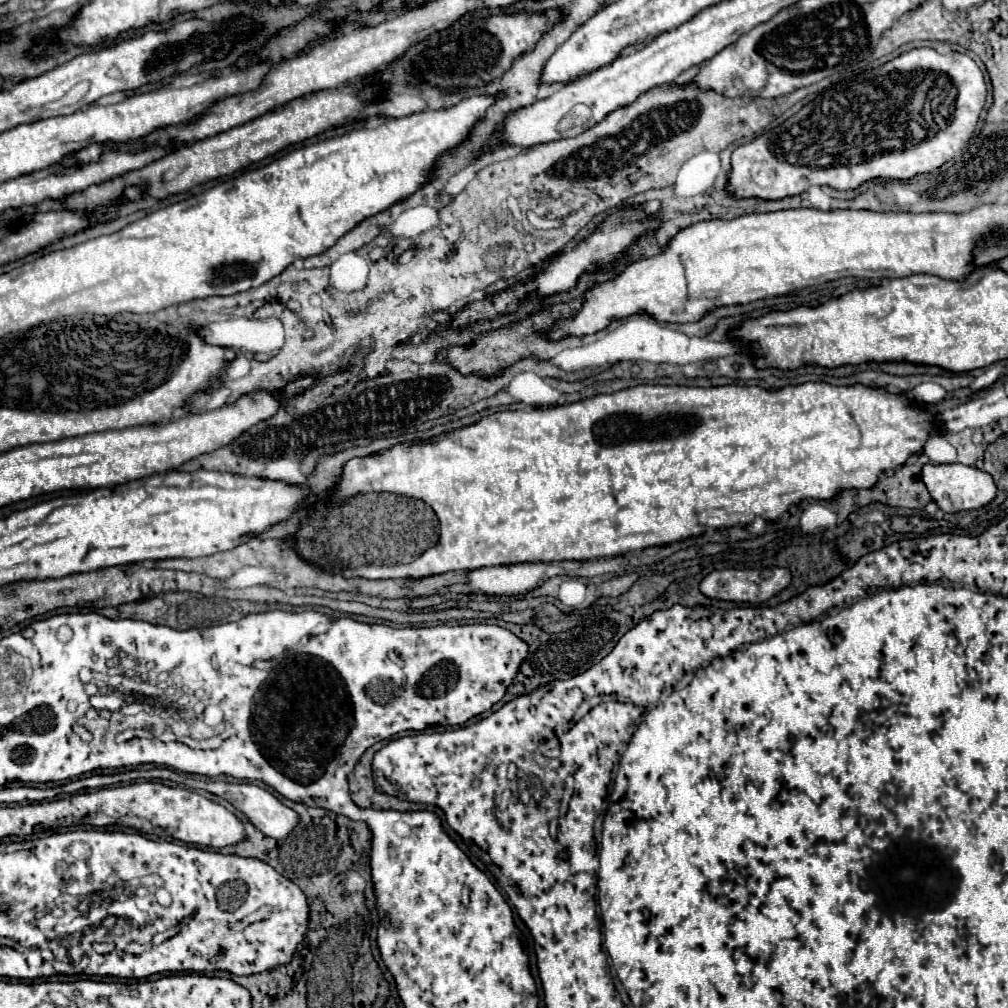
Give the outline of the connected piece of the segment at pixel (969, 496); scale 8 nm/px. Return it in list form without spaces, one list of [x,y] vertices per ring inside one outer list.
[[[928,463],[922,469],[922,481],[928,487],[932,499],[946,513],[984,507],[996,495],[996,485],[990,479],[990,473],[980,471],[976,467],[970,467],[970,465],[962,465],[962,463],[952,463],[952,465],[932,465],[932,463]]]

